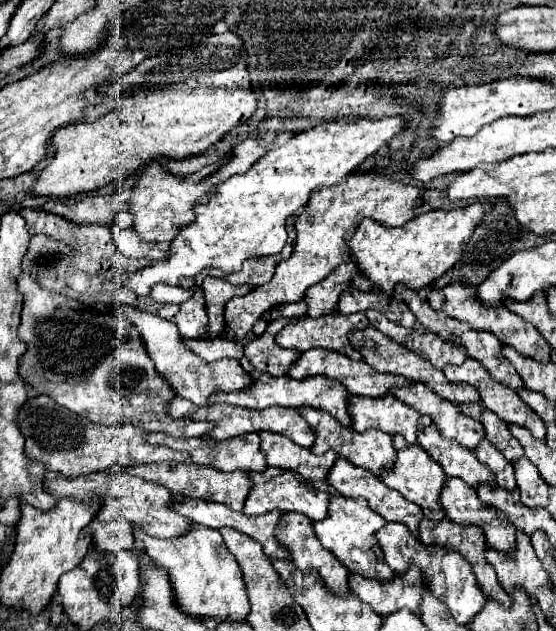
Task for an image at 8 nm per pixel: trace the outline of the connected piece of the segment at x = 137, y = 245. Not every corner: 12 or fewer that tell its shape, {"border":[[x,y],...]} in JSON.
{"border":[[110,227],[128,259],[164,259],[168,243],[144,243],[132,227]]}

